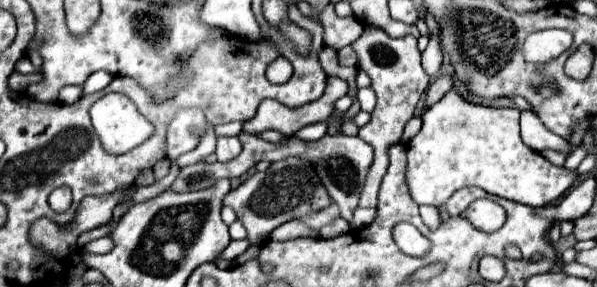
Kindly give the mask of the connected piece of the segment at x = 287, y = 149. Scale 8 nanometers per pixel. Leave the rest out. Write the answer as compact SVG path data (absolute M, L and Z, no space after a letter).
M240 133L240 141L242 141L242 153L234 161L214 163L214 165L208 165L208 163L200 161L200 163L182 167L178 179L172 183L172 189L176 189L176 191L196 191L196 189L208 187L210 183L214 183L216 179L222 179L222 177L228 177L228 179L240 177L250 167L254 167L258 161L282 161L286 157L300 157L316 169L316 173L318 173L322 185L326 187L328 195L340 207L340 217L346 219L346 221L352 221L354 209L358 207L358 195L362 191L362 185L364 185L364 177L368 173L368 167L372 165L372 157L374 157L372 147L368 143L364 143L360 137L348 137L344 133L338 133L338 135L326 135L318 141L304 141L304 139L298 139L298 137L286 137L280 143L268 143L268 141L264 141L256 135Z

